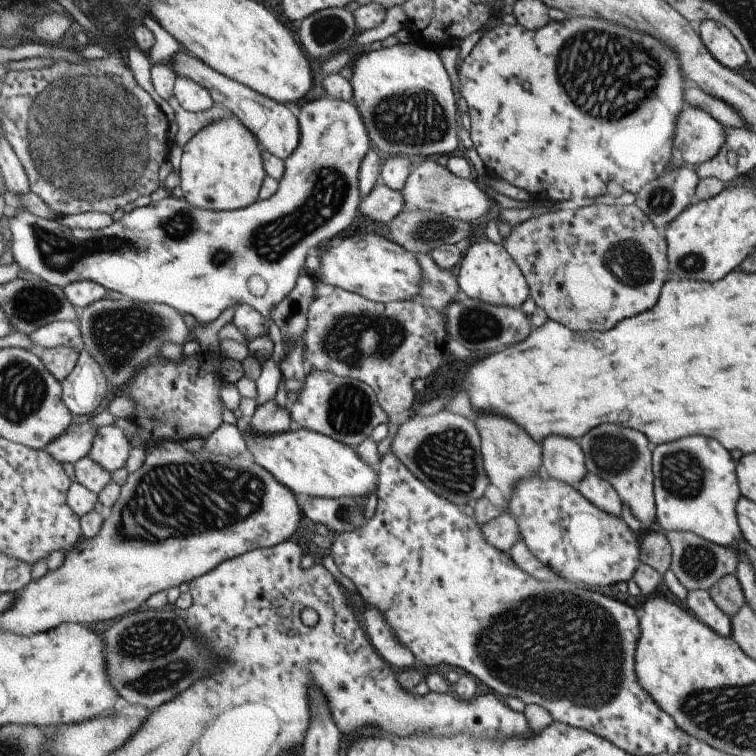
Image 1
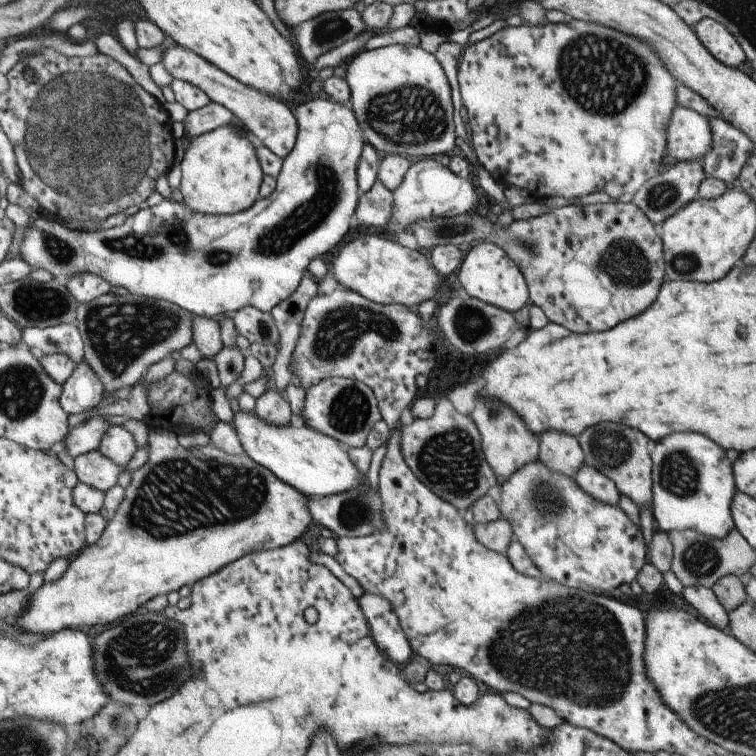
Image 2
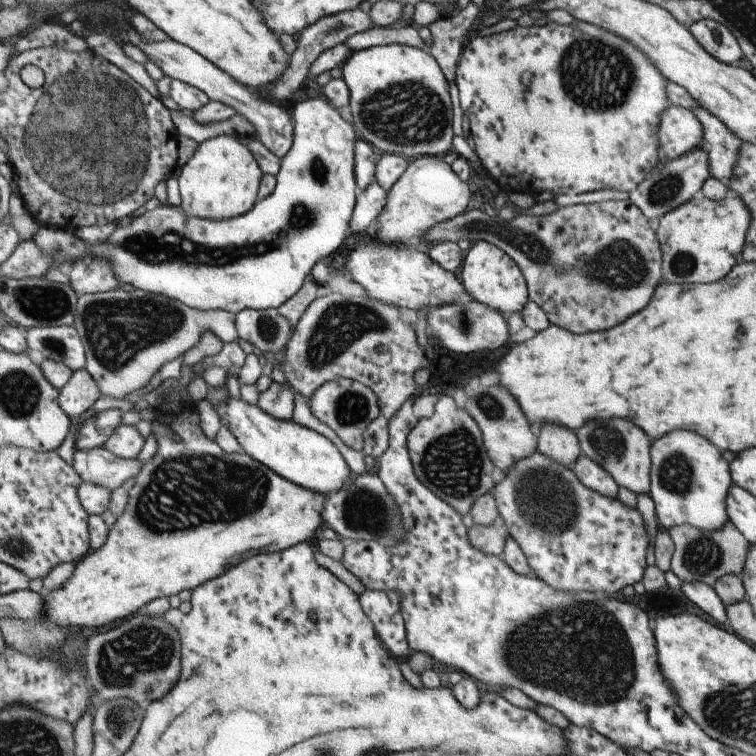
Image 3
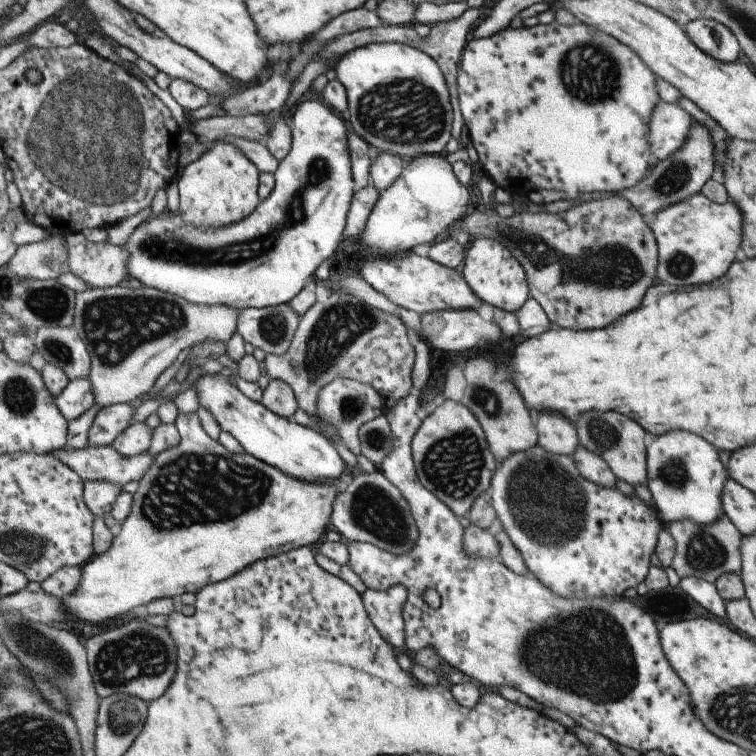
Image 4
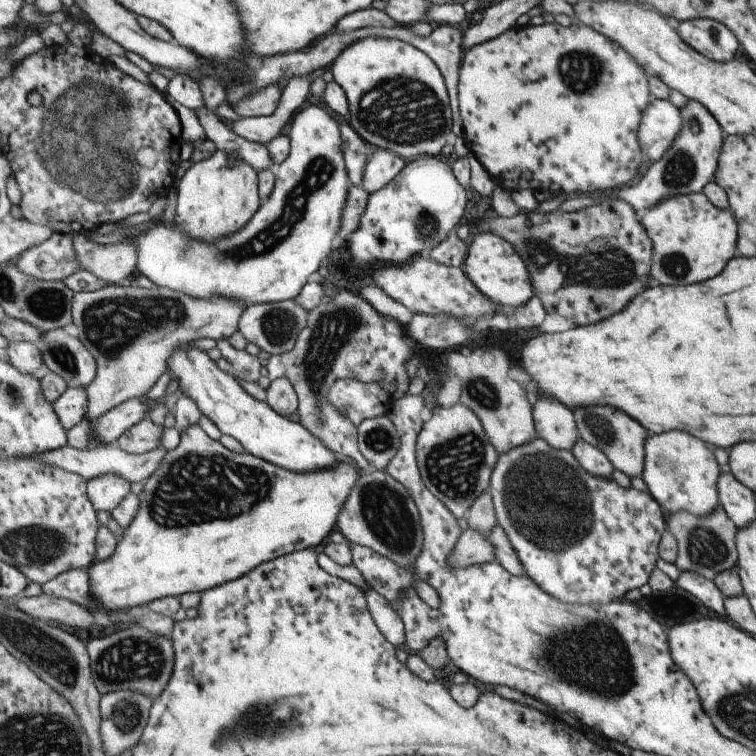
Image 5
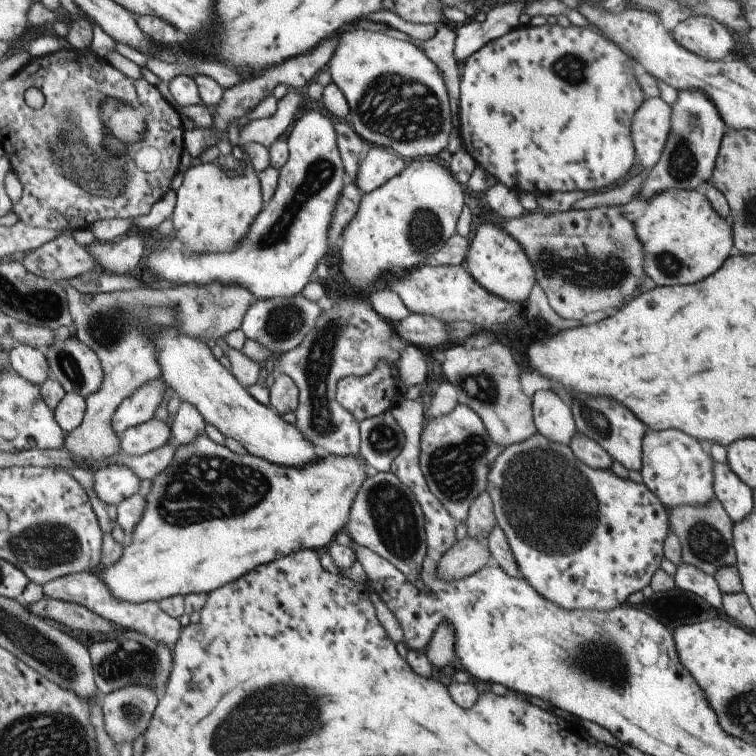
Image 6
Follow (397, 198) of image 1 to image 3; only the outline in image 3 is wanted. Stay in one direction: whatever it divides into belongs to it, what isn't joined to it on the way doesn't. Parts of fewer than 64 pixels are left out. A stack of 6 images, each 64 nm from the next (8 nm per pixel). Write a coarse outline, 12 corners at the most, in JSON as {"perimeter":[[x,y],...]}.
{"perimeter":[[377,181],[359,191],[351,232],[370,232],[388,191]]}

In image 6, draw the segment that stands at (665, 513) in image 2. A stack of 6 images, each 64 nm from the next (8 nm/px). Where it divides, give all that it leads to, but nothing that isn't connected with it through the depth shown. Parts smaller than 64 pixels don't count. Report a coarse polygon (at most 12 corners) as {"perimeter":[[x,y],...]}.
{"perimeter":[[647,430],[643,484],[671,508],[712,501],[712,458],[679,430]]}

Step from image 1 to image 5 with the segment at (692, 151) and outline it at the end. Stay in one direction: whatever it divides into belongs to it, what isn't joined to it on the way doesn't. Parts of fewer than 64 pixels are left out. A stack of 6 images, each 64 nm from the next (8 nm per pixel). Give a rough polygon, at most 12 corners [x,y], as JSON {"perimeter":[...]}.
{"perimeter":[[667,99],[642,112],[637,139],[643,158],[662,158],[681,129]]}

